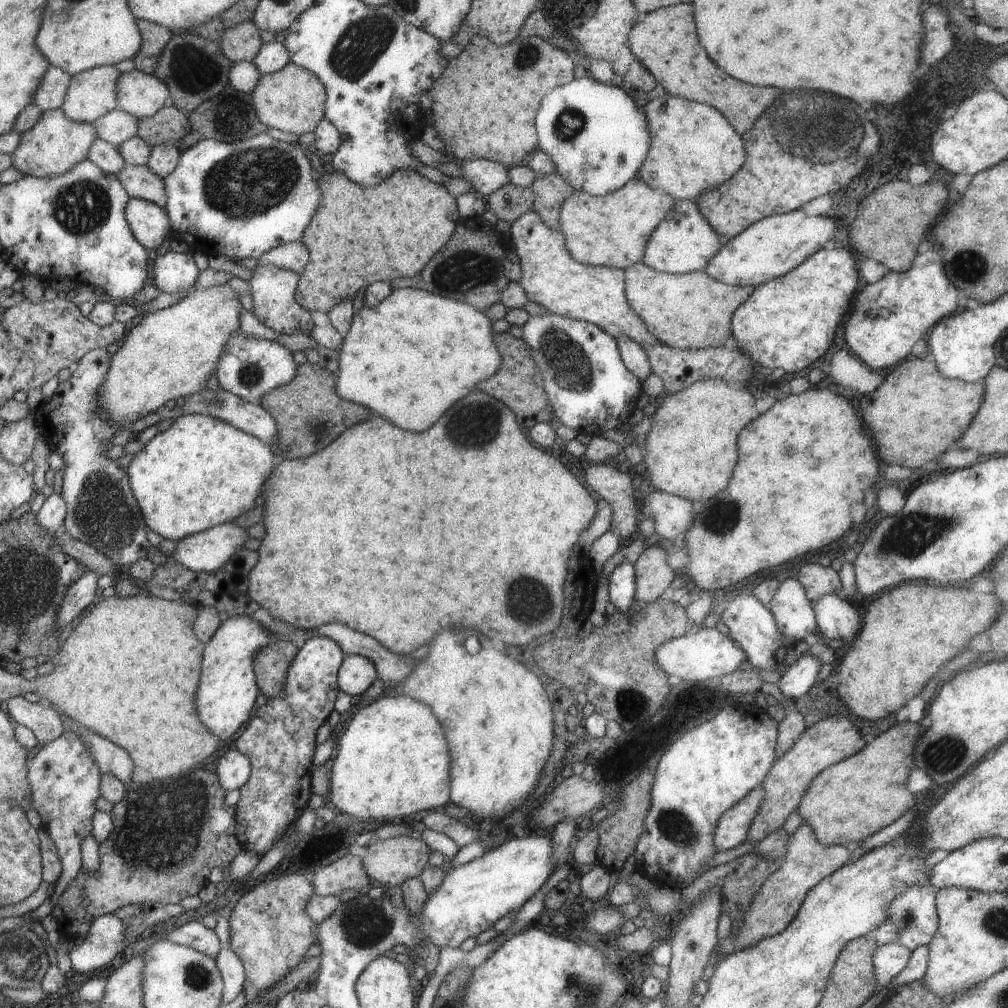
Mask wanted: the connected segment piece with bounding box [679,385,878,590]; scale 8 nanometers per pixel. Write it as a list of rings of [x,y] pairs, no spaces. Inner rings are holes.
[[[814,385],[800,396],[778,400],[760,420],[744,428],[740,468],[736,468],[732,484],[715,498],[697,505],[695,522],[679,541],[689,550],[689,564],[682,568],[682,575],[692,580],[694,590],[719,590],[758,570],[832,544],[850,530],[850,506],[864,500],[864,490],[874,482],[874,476],[878,476],[878,460],[872,458],[870,436],[850,400]]]

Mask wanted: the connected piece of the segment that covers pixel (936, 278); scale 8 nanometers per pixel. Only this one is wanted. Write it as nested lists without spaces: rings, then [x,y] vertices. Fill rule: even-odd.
[[[924,252],[916,256],[912,266],[904,272],[888,271],[874,284],[867,284],[852,303],[852,314],[845,324],[848,348],[860,356],[870,368],[884,371],[888,366],[904,360],[912,346],[934,328],[940,318],[956,310],[958,288],[952,284],[942,264],[940,254]]]

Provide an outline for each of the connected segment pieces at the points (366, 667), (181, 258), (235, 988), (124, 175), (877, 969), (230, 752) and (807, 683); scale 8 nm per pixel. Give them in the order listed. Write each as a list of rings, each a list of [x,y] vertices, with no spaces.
[[[346,655],[340,667],[339,685],[343,693],[356,700],[361,697],[376,680],[374,661],[360,655]]]
[[[169,251],[153,256],[150,272],[160,292],[190,292],[199,278],[200,269],[194,261],[193,252]]]
[[[224,946],[216,956],[218,970],[224,974],[224,1003],[233,1002],[245,985],[245,968],[237,954]]]
[[[126,165],[118,176],[128,189],[130,197],[152,201],[162,207],[167,203],[163,178],[152,172],[148,165]]]
[[[898,942],[880,945],[872,957],[874,977],[876,978],[876,992],[884,989],[884,986],[891,982],[896,975],[907,967],[911,957],[911,950]]]
[[[238,748],[223,750],[212,767],[219,776],[219,783],[229,791],[240,789],[251,778],[251,759]]]
[[[806,652],[789,666],[782,674],[777,685],[788,699],[797,700],[806,694],[817,682],[817,674],[822,668],[822,662],[812,653]]]

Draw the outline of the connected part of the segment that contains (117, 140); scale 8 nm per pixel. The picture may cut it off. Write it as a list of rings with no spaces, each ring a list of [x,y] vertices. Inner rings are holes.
[[[118,108],[95,122],[99,136],[105,141],[121,147],[139,131],[139,118]]]

